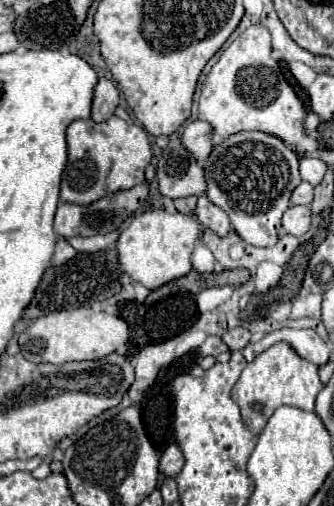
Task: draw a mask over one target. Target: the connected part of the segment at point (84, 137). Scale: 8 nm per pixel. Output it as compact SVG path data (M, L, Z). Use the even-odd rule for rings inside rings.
M118 116L106 122L76 120L66 130L68 162L62 172L60 200L74 204L92 204L118 190L128 190L144 182L144 170L150 164L150 140L142 126L126 124Z

